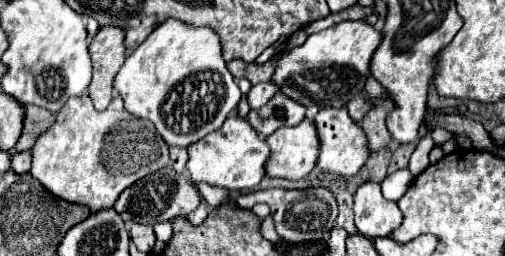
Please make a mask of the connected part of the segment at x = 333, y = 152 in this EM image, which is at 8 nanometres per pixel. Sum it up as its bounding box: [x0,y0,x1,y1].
[315,109,369,177]

